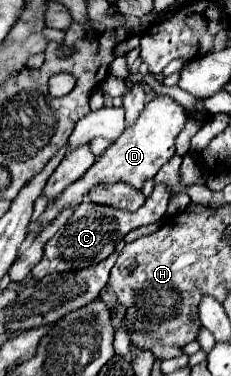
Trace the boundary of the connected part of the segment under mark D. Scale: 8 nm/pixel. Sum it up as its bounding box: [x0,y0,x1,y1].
[28,96,188,232]

